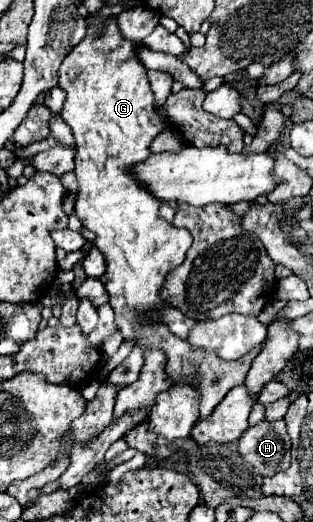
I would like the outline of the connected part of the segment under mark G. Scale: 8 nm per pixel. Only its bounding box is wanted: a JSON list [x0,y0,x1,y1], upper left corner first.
[58,17,262,419]

